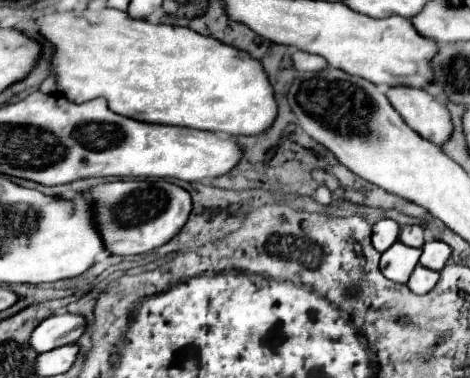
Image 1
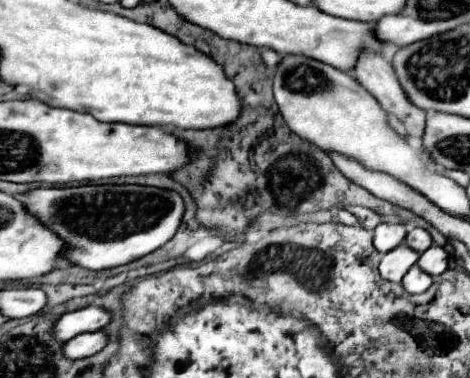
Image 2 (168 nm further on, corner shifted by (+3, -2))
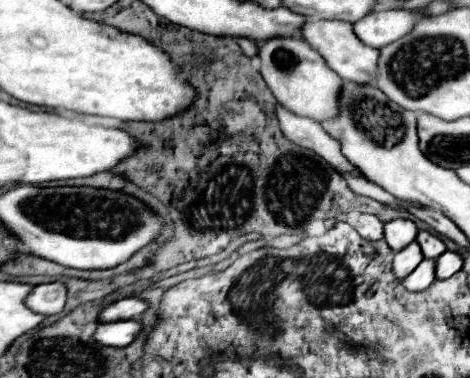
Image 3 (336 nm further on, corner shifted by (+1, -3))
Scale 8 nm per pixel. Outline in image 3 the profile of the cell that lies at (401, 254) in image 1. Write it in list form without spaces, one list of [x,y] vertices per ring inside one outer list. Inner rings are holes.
[[[411,242],[407,248],[399,250],[393,258],[393,274],[403,280],[407,278],[419,264],[419,260],[423,260],[423,254],[421,254],[421,248],[417,242]]]

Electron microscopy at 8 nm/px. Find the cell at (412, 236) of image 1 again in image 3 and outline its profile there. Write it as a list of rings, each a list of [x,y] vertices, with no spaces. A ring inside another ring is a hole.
[[[419,232],[417,234],[417,242],[419,242],[425,258],[437,258],[447,250],[443,240],[439,236],[435,236],[433,232]]]

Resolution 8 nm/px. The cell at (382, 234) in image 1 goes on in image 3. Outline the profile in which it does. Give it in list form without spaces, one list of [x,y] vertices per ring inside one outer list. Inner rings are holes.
[[[391,220],[385,224],[385,242],[391,250],[399,252],[405,246],[409,246],[417,236],[417,226],[411,220]]]

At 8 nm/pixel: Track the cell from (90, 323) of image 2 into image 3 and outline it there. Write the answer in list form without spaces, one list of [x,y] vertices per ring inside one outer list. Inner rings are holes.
[[[123,298],[123,300],[117,300],[109,306],[105,306],[101,312],[99,312],[99,322],[119,322],[119,320],[133,320],[137,318],[143,310],[147,308],[147,304],[141,300],[141,298]]]

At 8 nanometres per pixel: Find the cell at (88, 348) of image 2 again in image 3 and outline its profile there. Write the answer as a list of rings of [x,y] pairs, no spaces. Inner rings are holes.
[[[135,320],[99,324],[95,330],[95,342],[103,346],[115,346],[115,348],[129,346],[139,330],[141,330],[141,324]]]

